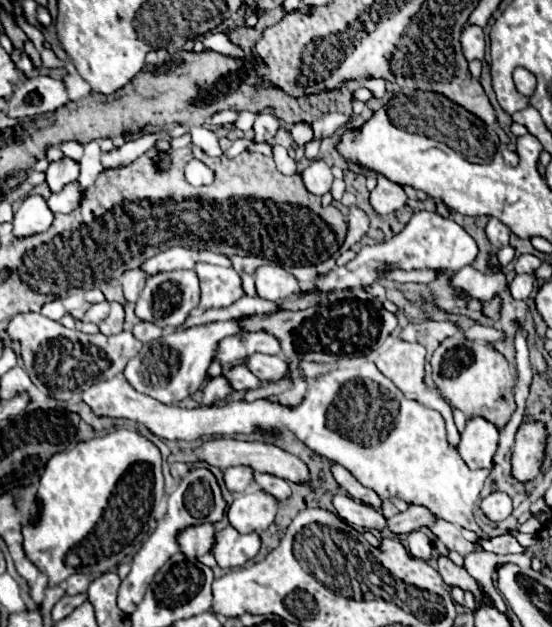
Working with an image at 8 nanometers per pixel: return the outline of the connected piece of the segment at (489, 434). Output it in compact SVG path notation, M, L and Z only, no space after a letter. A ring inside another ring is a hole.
M482 417L470 419L466 431L462 433L458 453L472 469L492 469L498 449L498 437L498 429L490 421Z

